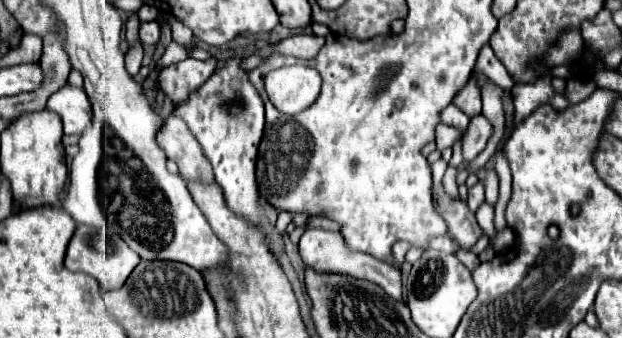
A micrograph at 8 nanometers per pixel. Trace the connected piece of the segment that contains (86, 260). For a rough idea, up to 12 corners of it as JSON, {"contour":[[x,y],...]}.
{"contour":[[76,226],[64,266],[124,286],[140,256],[116,234]]}

